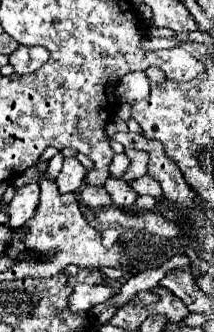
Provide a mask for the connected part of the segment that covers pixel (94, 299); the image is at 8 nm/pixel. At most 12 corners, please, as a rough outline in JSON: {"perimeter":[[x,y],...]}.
{"perimeter":[[79,284],[69,296],[69,310],[89,314],[117,292],[111,286]]}

